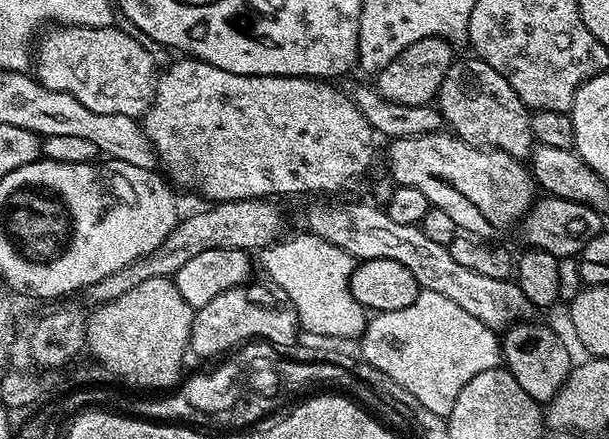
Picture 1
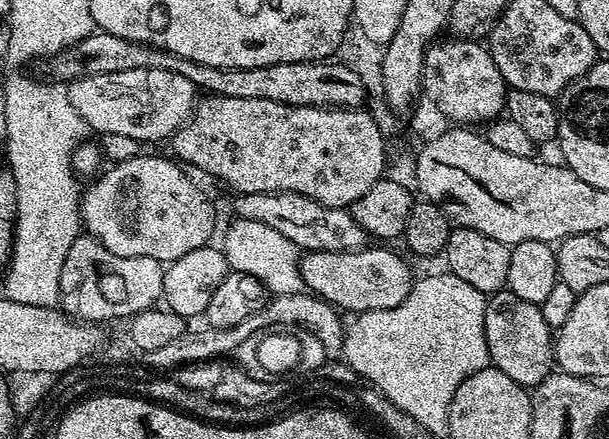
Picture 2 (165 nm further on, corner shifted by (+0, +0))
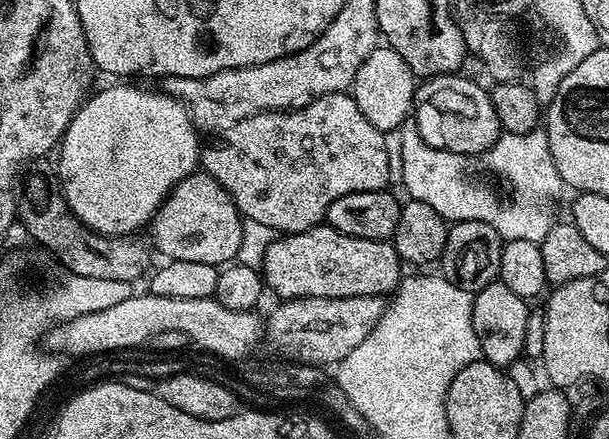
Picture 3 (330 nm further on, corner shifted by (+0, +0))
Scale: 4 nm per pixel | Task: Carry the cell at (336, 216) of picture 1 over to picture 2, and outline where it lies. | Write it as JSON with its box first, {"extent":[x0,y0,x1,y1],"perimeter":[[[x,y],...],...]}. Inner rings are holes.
{"extent":[235,192,367,252],"perimeter":[[[242,192],[235,198],[237,217],[266,223],[302,252],[354,252],[367,245],[367,233],[354,222],[348,208],[322,206],[322,202],[314,202],[297,192]]]}

